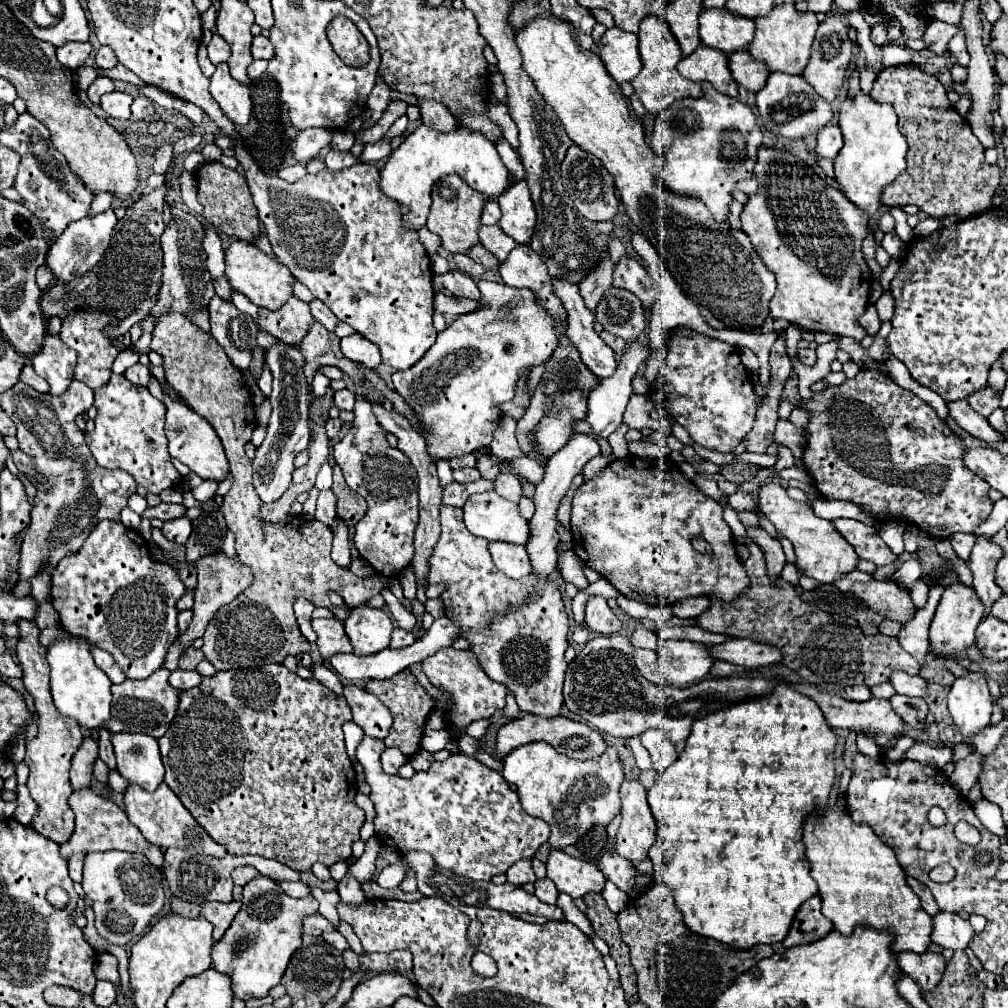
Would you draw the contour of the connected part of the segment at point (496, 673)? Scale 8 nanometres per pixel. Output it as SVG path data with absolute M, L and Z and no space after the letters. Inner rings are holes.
M454 506L440 508L440 522L442 522L442 534L432 550L432 556L428 560L428 584L442 584L446 590L442 592L442 602L446 608L446 618L458 624L460 636L468 640L470 650L478 656L478 662L482 670L496 682L502 682L508 692L514 694L518 706L522 712L538 714L538 716L558 716L564 696L562 696L562 684L564 684L564 652L568 648L568 614L564 608L562 592L558 584L546 576L538 578L534 574L512 580L504 576L492 562L488 552L488 540L478 538L470 534L464 526L464 512Z

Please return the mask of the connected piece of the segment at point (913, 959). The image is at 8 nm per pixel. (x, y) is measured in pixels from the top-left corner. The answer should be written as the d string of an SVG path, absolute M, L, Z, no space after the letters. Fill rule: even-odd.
M902 952L898 956L898 966L920 986L922 994L934 990L946 970L946 962L942 954L934 954L934 952L926 952L926 954Z

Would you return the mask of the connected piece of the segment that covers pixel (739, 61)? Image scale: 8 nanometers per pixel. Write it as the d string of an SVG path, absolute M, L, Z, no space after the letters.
M748 50L738 52L738 54L730 54L730 72L734 76L734 80L744 86L748 92L760 92L766 86L768 80L768 70L766 66L762 66L758 60L750 58Z

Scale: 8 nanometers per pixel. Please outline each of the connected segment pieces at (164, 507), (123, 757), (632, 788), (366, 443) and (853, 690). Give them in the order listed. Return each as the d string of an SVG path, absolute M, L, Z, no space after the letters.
M158 504L154 508L146 508L142 514L144 518L160 518L160 520L172 520L172 518L182 518L186 514L184 504Z
M112 733L116 770L140 788L154 792L164 780L164 766L156 738L140 733Z
M624 780L620 786L620 798L622 798L622 824L616 834L616 852L630 862L642 862L648 858L648 850L656 838L656 820L648 804L648 794L638 780Z
M356 394L356 404L354 404L354 420L352 428L348 434L334 446L334 460L342 468L344 480L354 490L368 502L368 510L362 516L362 520L356 524L354 532L354 546L358 548L360 556L374 566L374 570L382 576L396 576L402 572L414 556L414 530L418 524L418 476L412 466L412 462L402 454L398 448L392 448L386 440L386 430L380 426L378 418L372 412L372 402Z
M850 686L846 688L846 698L854 702L866 702L872 698L872 694L870 694L870 688L866 686Z

